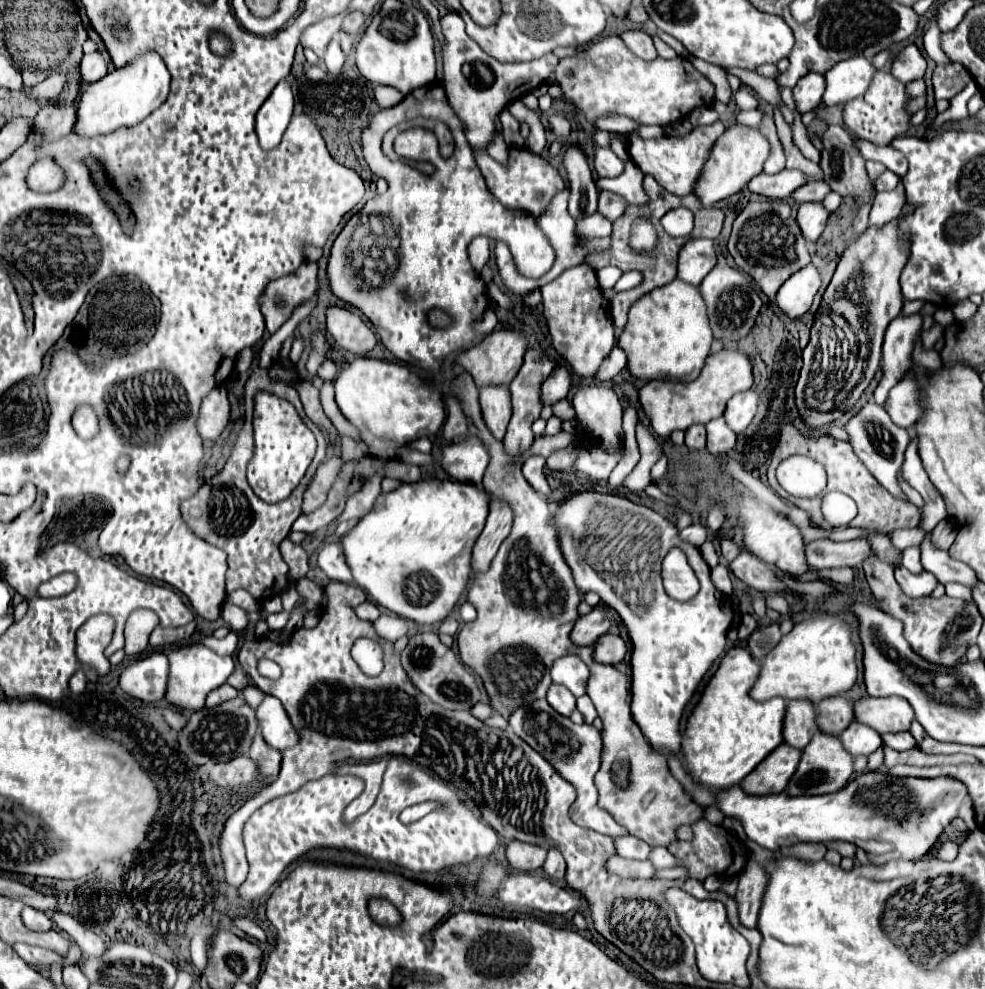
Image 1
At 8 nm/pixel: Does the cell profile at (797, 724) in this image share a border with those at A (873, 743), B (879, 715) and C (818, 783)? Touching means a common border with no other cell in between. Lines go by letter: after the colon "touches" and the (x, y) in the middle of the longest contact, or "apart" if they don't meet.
A: apart
B: apart
C: touches (810, 740)

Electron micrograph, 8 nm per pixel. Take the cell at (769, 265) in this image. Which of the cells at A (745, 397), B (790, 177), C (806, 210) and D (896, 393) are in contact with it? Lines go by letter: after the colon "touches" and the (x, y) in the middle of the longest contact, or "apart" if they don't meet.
A: apart
B: touches (771, 198)
C: touches (799, 228)
D: apart

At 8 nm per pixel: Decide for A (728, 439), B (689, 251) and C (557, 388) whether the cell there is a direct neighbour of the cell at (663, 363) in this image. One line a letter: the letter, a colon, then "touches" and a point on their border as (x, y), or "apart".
A: apart
B: touches (686, 282)
C: apart

